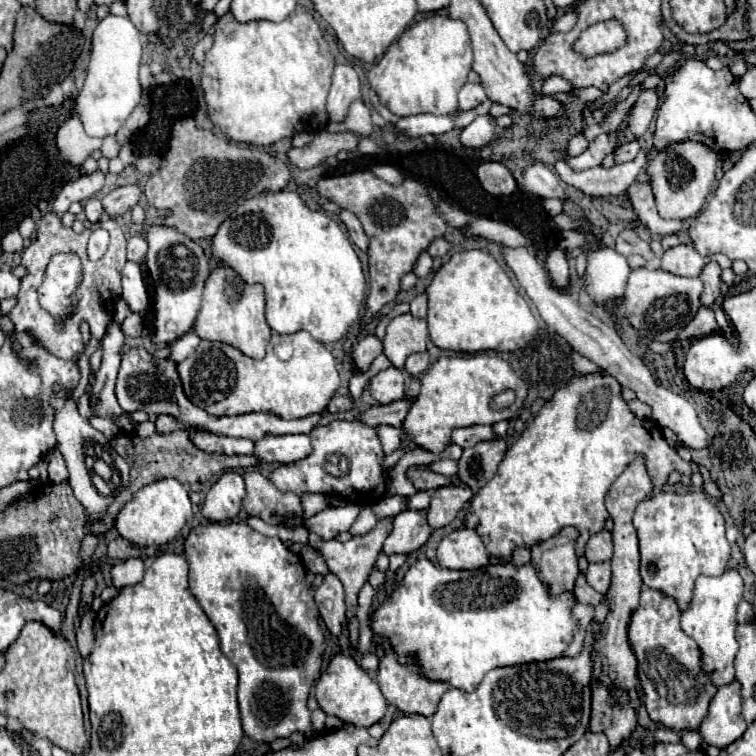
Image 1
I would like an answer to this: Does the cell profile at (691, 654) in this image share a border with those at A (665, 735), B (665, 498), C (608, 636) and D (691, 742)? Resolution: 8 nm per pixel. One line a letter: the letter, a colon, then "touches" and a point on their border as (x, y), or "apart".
A: touches (670, 728)
B: touches (665, 594)
C: touches (628, 638)
D: touches (689, 729)

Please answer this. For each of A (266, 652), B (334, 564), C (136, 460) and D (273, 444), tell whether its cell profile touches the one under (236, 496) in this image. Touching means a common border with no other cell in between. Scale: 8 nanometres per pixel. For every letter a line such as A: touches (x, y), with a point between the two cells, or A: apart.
A: touches (221, 522)
B: apart
C: touches (222, 474)
D: apart

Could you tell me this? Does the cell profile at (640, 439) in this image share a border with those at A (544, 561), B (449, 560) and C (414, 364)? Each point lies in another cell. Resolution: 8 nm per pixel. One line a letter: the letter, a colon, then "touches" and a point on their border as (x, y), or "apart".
A: touches (556, 535)
B: touches (480, 537)
C: apart

